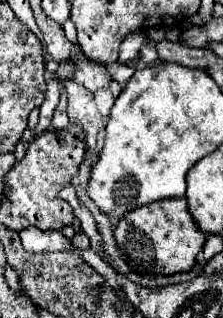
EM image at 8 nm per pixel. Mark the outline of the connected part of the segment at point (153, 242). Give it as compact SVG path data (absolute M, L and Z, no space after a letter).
M163 199L127 211L115 225L115 239L123 257L139 273L169 275L189 271L197 263L197 253L205 243L205 233L189 215L187 199Z

